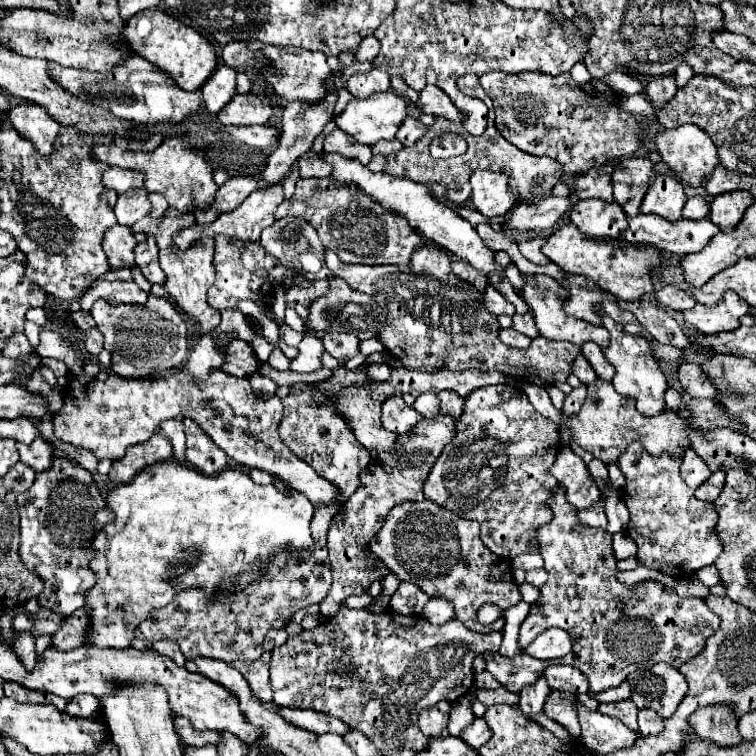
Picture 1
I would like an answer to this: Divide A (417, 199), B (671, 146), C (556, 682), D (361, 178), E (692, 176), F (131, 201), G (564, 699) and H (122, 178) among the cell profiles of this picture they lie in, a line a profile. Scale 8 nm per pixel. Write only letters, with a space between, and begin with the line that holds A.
A D
B E
C
F
G
H

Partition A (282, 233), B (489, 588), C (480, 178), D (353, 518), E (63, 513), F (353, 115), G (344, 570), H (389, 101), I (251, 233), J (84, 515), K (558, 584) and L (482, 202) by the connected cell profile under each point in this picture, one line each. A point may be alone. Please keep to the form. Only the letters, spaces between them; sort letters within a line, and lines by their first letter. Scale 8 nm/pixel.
A
B
C L
D G
E J
F H
I
K

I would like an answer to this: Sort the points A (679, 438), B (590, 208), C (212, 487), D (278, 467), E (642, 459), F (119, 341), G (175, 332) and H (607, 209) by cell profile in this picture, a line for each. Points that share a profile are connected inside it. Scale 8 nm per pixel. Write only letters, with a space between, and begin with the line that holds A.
A
B H
C
D
E
F G

